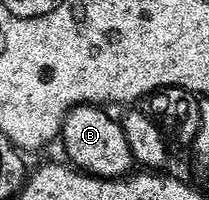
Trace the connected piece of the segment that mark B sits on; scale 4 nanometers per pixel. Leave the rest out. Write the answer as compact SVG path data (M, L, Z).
M81 104L73 107L64 117L64 126L60 130L59 141L64 142L68 153L67 161L77 170L93 174L96 178L124 176L133 169L134 159L130 144L126 144L126 132L119 121L107 114L107 109L96 104Z

